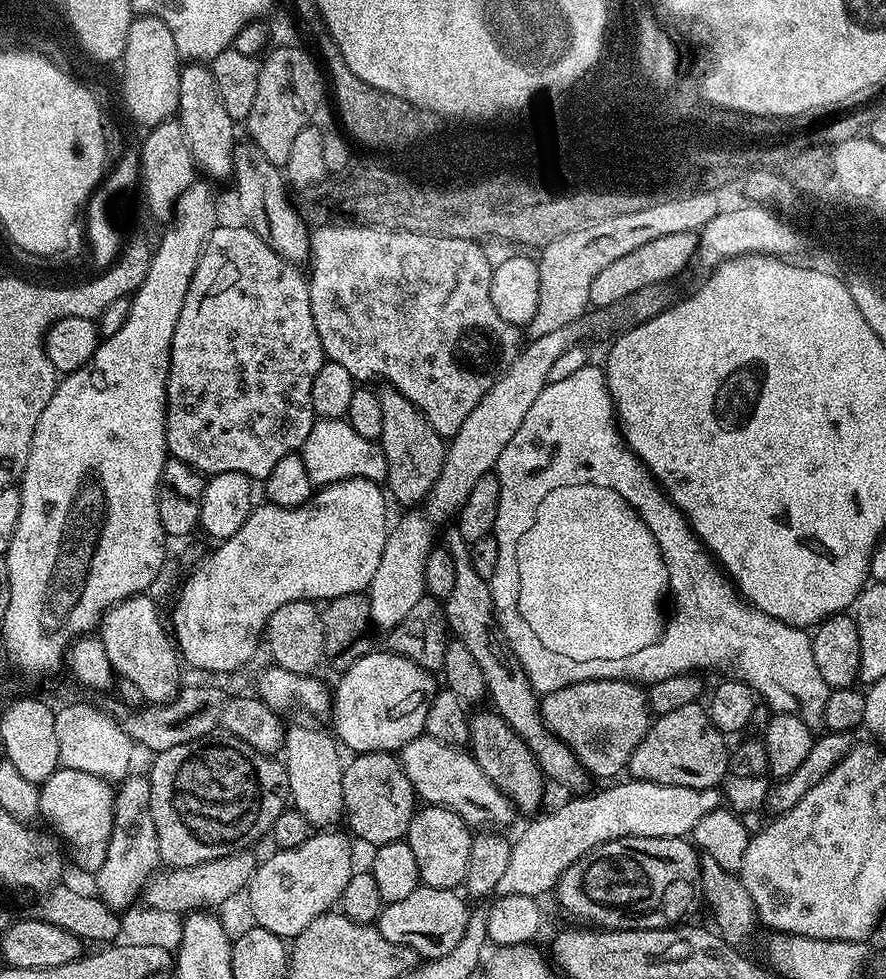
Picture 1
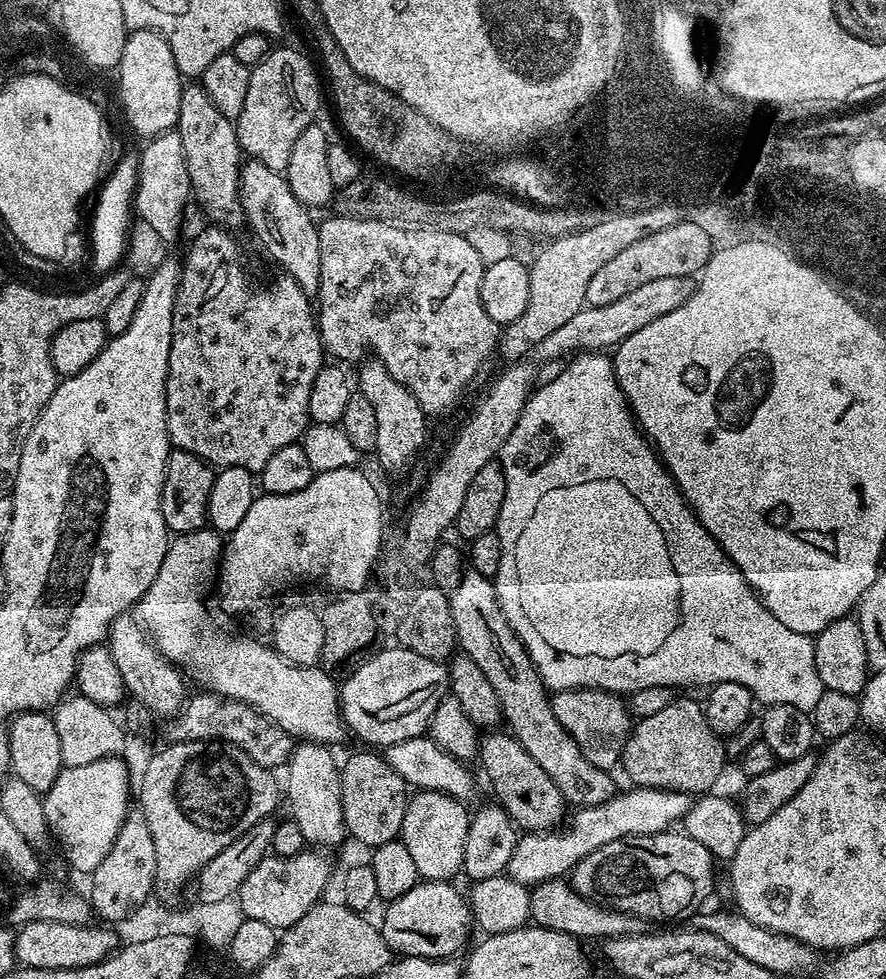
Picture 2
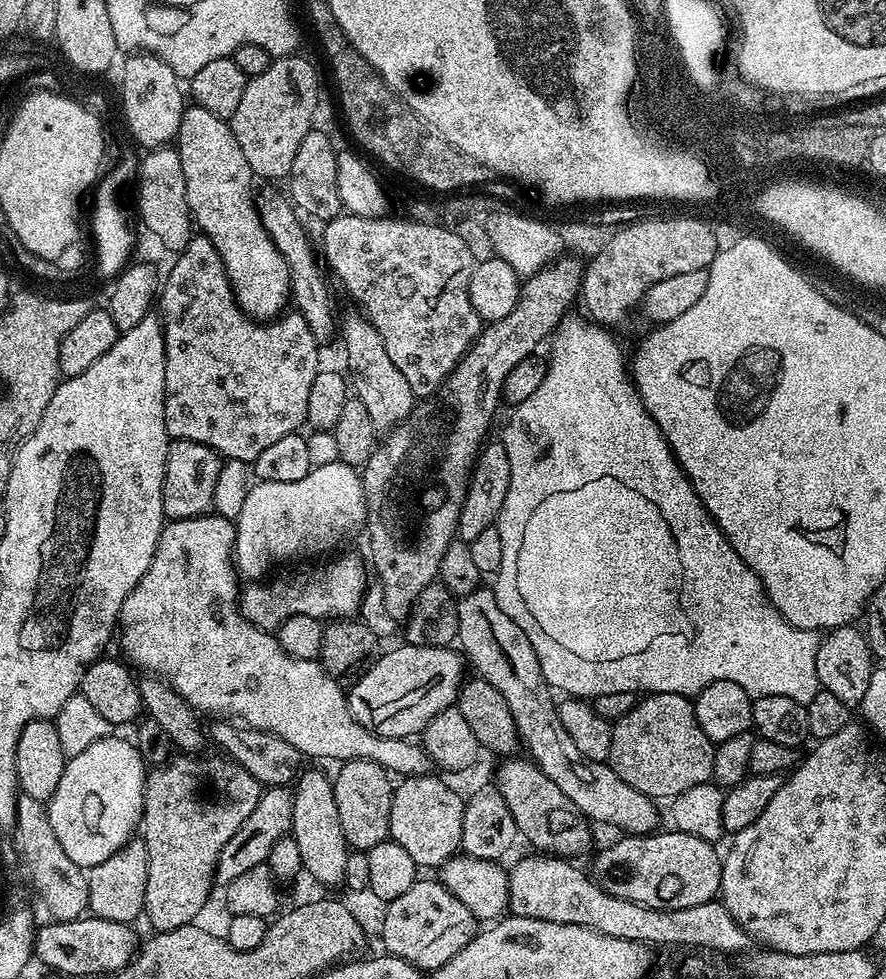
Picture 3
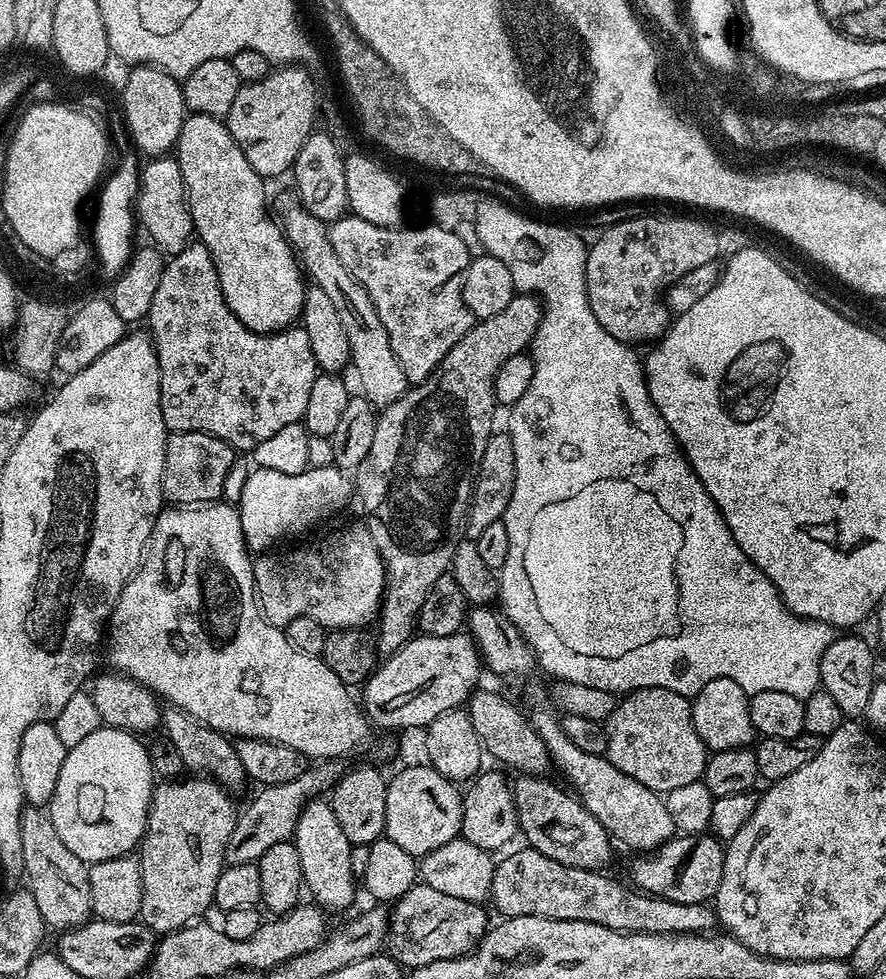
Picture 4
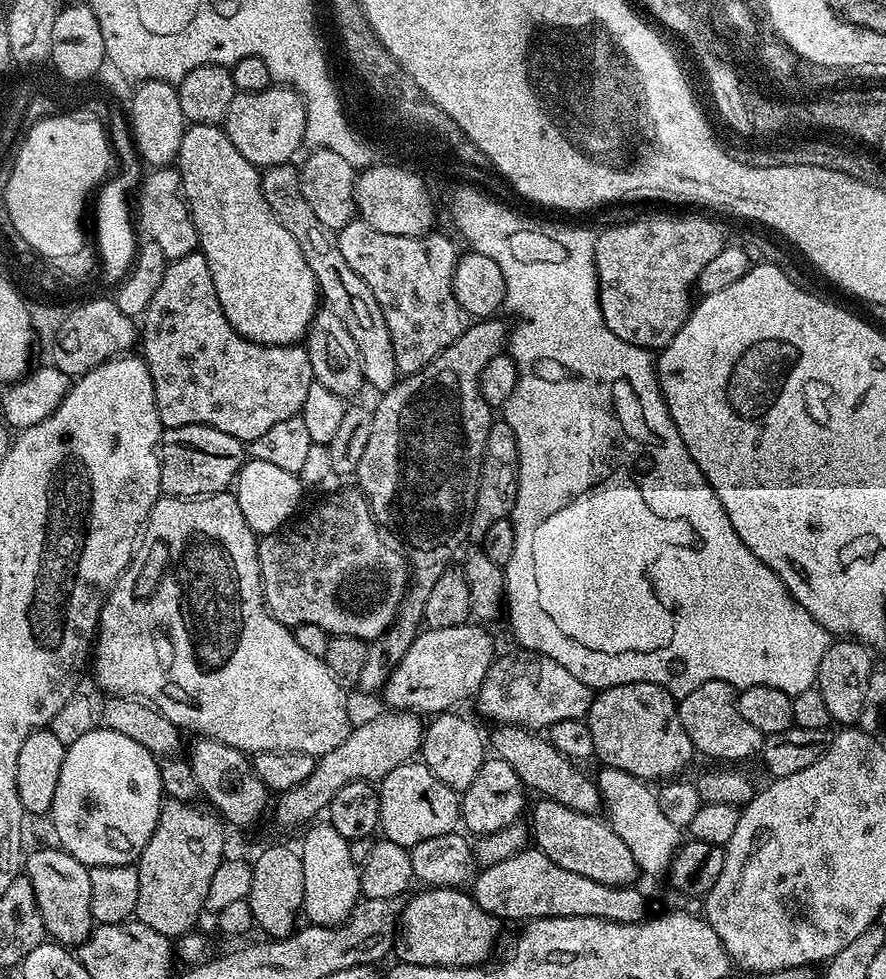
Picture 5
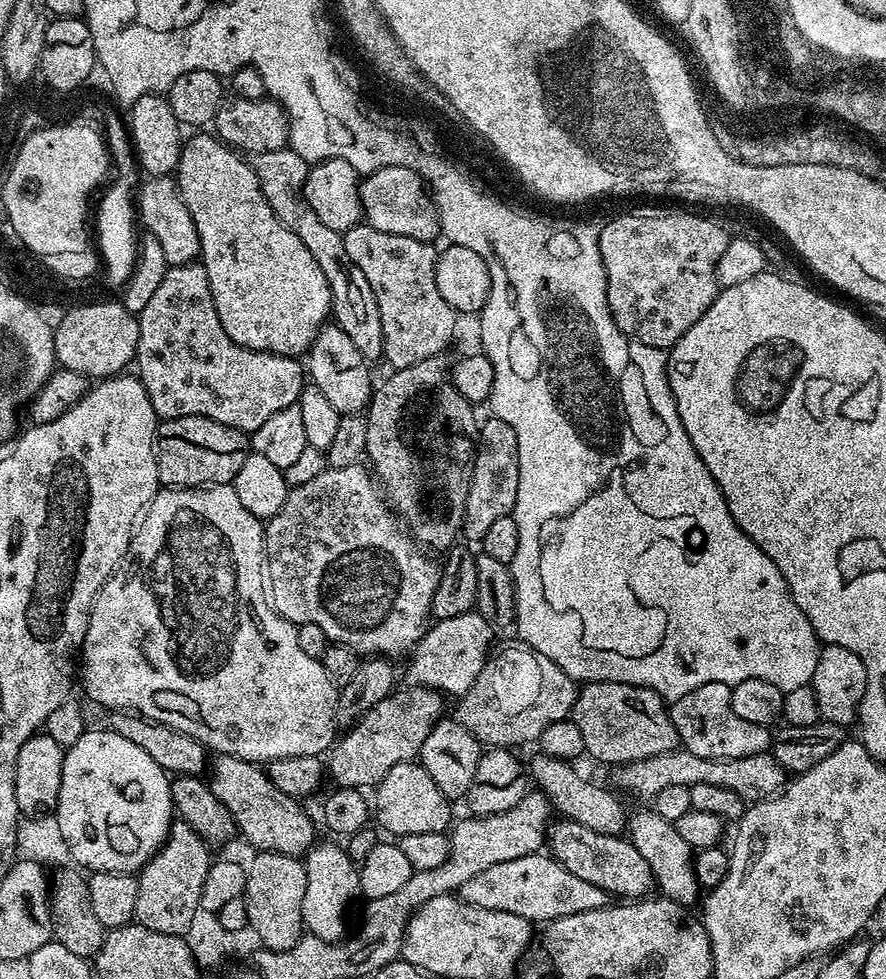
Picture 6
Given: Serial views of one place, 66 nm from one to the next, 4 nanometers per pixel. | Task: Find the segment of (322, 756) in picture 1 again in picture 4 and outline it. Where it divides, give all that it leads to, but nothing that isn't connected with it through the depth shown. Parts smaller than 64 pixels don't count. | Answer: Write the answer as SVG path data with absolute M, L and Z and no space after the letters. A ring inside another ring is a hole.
M317 798L305 806L298 818L294 843L298 850L298 859L302 861L303 887L306 889L307 895L309 892L313 896L309 897L325 910L350 907L352 899L356 896L356 888L358 892L358 878L354 874L354 870L350 870L350 850L353 844L346 838L342 826L338 826L338 818L334 818L334 810L327 799Z

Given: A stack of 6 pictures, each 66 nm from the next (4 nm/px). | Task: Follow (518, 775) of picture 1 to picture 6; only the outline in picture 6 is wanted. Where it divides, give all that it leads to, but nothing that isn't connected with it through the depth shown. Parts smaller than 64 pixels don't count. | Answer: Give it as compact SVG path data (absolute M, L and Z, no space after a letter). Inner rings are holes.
M560 818L549 827L546 848L554 859L570 870L570 874L600 887L609 897L644 898L651 893L648 891L653 891L650 865L623 835L598 834L598 830L590 830L590 826Z

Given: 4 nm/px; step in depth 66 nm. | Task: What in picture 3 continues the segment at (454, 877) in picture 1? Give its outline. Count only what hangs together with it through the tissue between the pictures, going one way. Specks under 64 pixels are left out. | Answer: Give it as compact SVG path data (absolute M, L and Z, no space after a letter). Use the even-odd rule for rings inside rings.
M436 774L405 776L392 789L389 837L398 842L398 846L410 854L410 858L414 858L417 869L439 870L451 856L461 851L465 803L465 797L460 797L446 781L439 780Z

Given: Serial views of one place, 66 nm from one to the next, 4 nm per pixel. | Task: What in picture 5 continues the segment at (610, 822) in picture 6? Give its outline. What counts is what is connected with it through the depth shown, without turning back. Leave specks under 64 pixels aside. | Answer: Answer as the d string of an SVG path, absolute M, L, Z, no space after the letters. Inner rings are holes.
M502 724L493 727L491 736L490 732L490 748L494 751L495 759L502 762L510 762L510 766L514 766L514 774L518 774L518 778L522 778L525 789L532 788L541 797L553 800L554 802L562 802L562 806L570 806L570 810L578 810L579 812L599 813L602 808L600 791L596 785L595 779L591 775L587 776L583 772L581 765L577 761L571 760L568 756L563 756L556 747L548 741L547 735L541 734L536 730L527 728L519 728L517 724Z

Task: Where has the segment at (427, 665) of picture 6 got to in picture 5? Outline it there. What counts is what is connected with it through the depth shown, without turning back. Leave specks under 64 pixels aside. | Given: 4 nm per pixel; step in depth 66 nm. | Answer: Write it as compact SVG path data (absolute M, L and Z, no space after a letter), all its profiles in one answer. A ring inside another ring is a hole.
M476 622L446 626L425 627L416 635L410 650L402 654L402 662L384 683L382 697L389 709L417 714L439 714L459 709L479 692L498 649L492 645L487 627Z

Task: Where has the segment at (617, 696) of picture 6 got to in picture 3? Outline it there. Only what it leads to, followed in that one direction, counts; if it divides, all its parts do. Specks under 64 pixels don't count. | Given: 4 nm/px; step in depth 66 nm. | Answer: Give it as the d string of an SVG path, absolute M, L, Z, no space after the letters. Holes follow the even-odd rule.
M653 692L637 699L636 705L612 724L612 741L607 763L612 765L614 774L618 774L622 782L634 786L634 790L657 802L668 802L672 797L690 790L690 786L702 786L712 780L715 749L716 745L710 738L706 738L702 726L698 726L696 705L689 697Z

